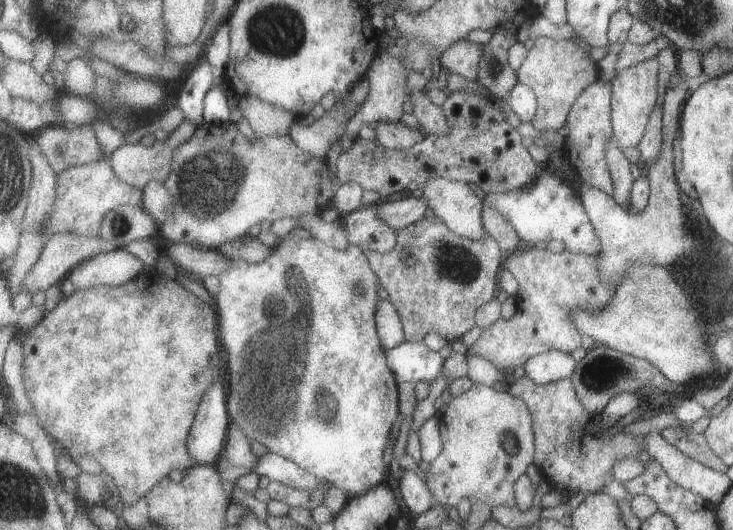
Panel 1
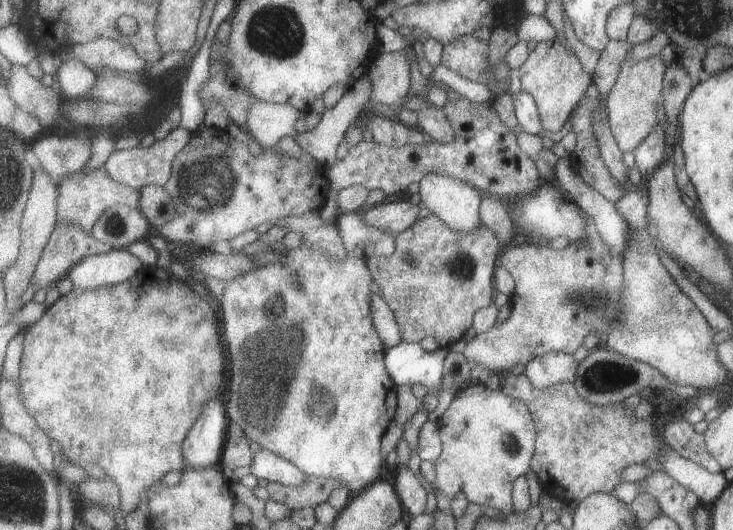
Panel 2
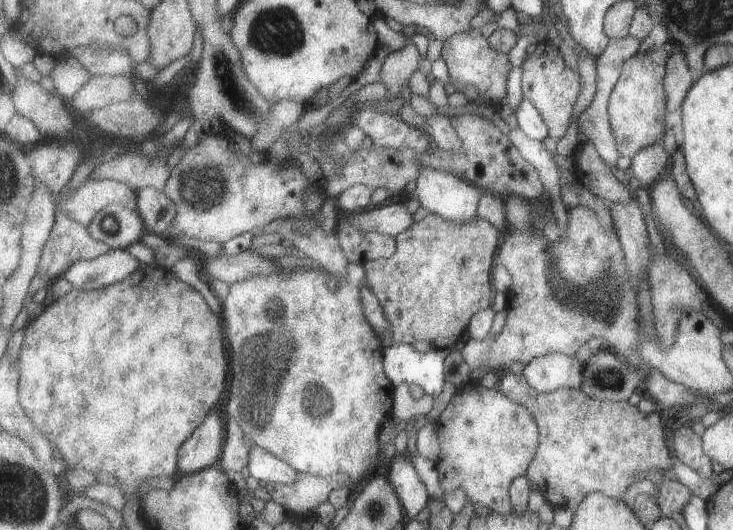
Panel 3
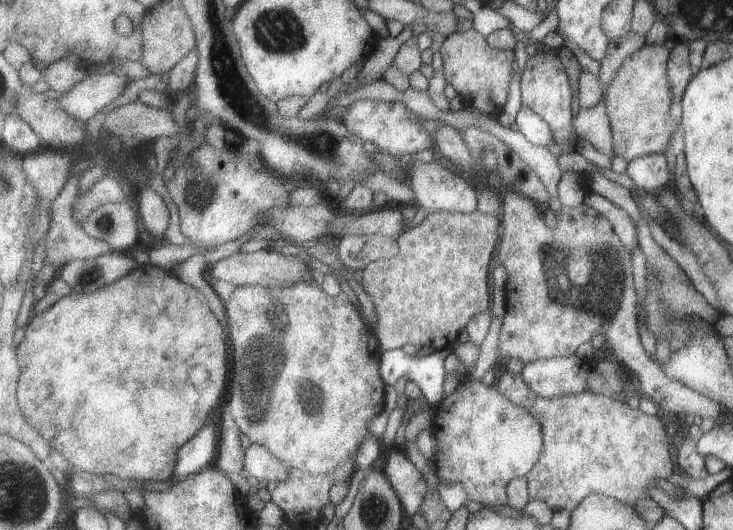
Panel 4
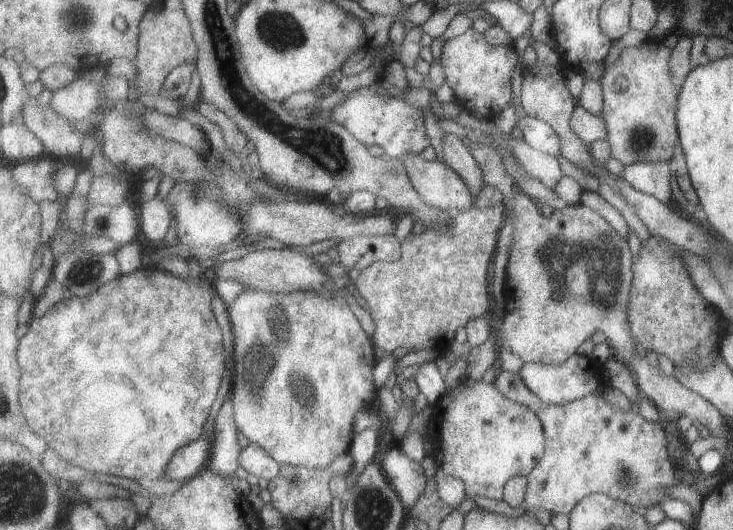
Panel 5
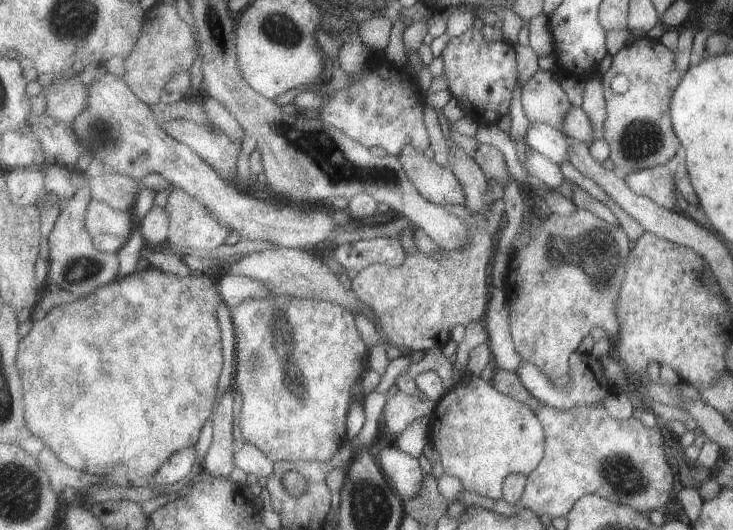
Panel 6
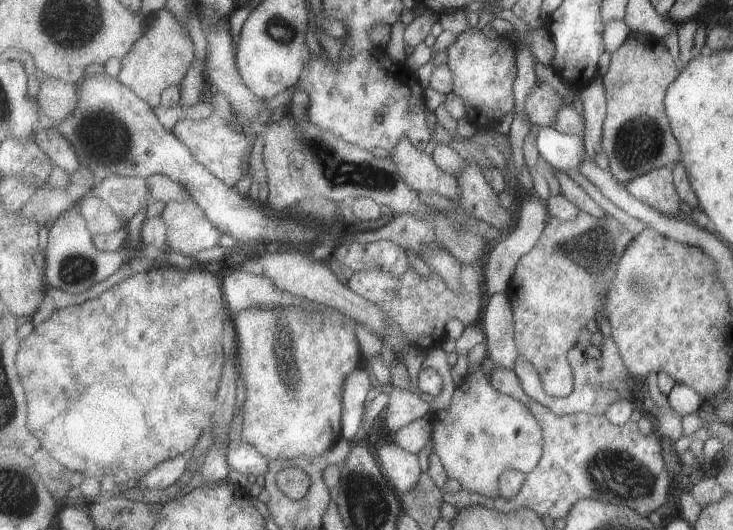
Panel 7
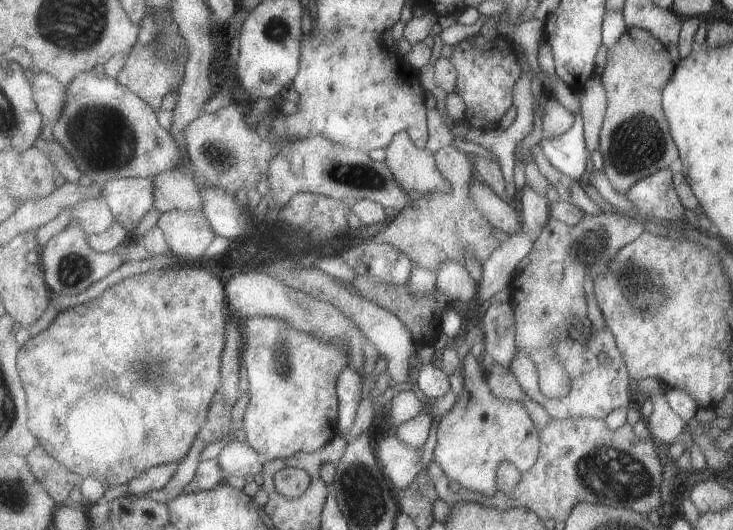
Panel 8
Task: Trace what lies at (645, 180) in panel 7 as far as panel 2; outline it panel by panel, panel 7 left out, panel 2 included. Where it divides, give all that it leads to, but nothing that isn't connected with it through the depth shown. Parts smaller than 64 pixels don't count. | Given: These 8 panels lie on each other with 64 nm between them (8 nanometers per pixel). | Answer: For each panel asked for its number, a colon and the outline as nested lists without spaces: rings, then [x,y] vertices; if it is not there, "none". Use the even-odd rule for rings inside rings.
2: [[[655,122],[653,130],[639,142],[633,150],[635,170],[643,176],[643,180],[665,160],[665,132],[659,122]]]
3: [[[663,142],[649,144],[645,148],[639,148],[639,152],[631,158],[629,174],[639,180],[643,188],[651,188],[655,180],[659,180],[669,170],[669,156],[665,154]]]
4: [[[655,152],[633,158],[627,164],[625,174],[633,180],[637,190],[645,190],[645,194],[655,194],[655,196],[671,182],[671,174],[667,170],[667,158]]]
5: [[[661,160],[635,162],[635,164],[625,166],[621,176],[633,190],[653,196],[663,204],[675,206],[671,186],[669,186],[669,164],[667,162],[661,162]]]
6: [[[651,166],[651,168],[639,168],[631,170],[625,176],[625,184],[631,188],[631,192],[639,196],[647,196],[655,204],[659,204],[665,210],[679,210],[677,198],[675,198],[675,176],[669,172],[667,166]]]

